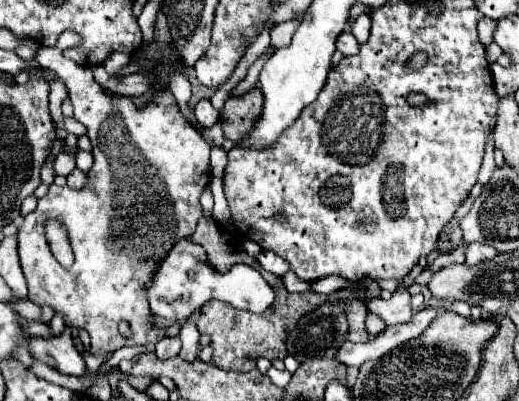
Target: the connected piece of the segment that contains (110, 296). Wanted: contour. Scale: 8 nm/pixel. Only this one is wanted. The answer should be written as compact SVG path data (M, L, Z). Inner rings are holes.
M40 46L36 60L64 80L70 102L74 106L74 118L88 128L90 142L98 142L98 146L92 146L94 166L88 172L86 186L82 190L72 190L52 184L48 194L38 200L38 208L24 218L24 224L18 230L18 254L28 282L28 298L38 306L52 306L54 312L62 314L66 326L86 330L92 338L92 344L86 352L112 354L114 350L130 344L156 344L160 336L166 336L166 330L152 324L146 290L154 278L154 272L158 270L158 262L168 256L178 240L194 234L196 222L202 216L198 198L204 186L210 182L210 146L182 116L174 96L166 90L154 92L150 104L144 110L138 110L128 98L122 98L122 102L112 102L112 98L95 81L89 66L78 65L65 58L58 46ZM48 218L58 218L68 228L70 244L74 250L74 264L70 268L56 264L56 258L50 252L44 236L44 222ZM126 318L132 318L132 338L122 338L118 334L118 322Z

